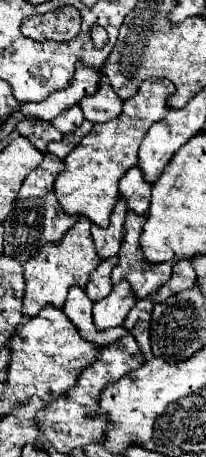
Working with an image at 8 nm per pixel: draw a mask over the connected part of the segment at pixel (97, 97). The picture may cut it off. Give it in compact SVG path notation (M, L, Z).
M101 74L101 84L99 90L93 96L87 96L79 102L79 108L83 110L85 120L99 124L99 122L109 122L121 114L121 98L113 92L109 80L105 74Z

